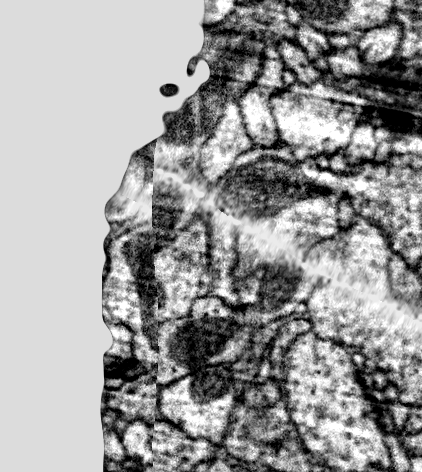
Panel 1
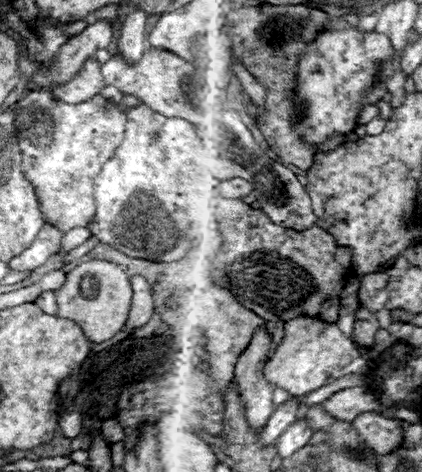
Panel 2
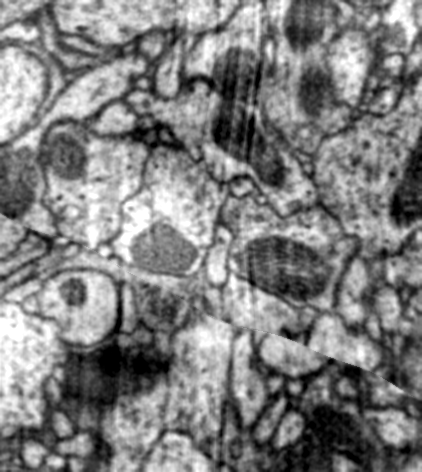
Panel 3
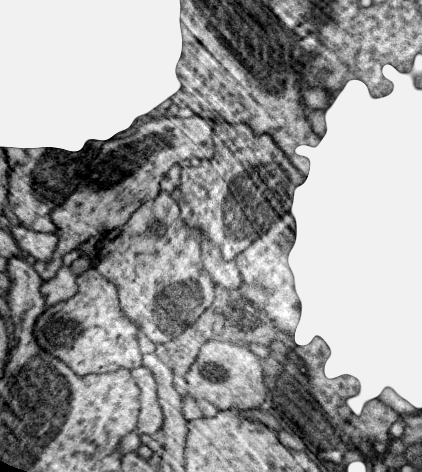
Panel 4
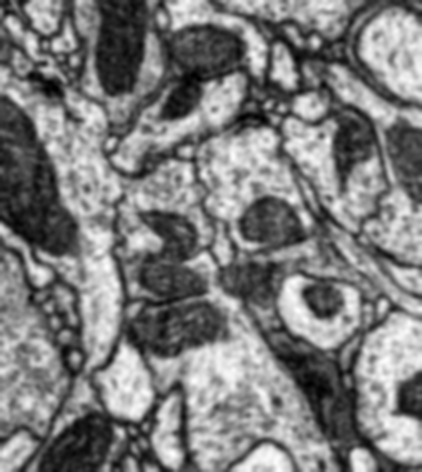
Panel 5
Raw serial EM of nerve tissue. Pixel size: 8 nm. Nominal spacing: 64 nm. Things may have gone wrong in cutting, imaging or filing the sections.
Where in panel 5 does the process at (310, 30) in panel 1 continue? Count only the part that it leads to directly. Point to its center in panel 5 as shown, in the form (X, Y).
(131, 471)

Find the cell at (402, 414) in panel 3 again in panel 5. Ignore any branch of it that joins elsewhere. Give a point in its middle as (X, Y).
(22, 446)

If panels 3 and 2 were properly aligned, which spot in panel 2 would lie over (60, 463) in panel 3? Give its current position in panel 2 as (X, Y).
(68, 464)

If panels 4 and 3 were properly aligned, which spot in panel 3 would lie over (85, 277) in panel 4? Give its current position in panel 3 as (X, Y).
(138, 149)

